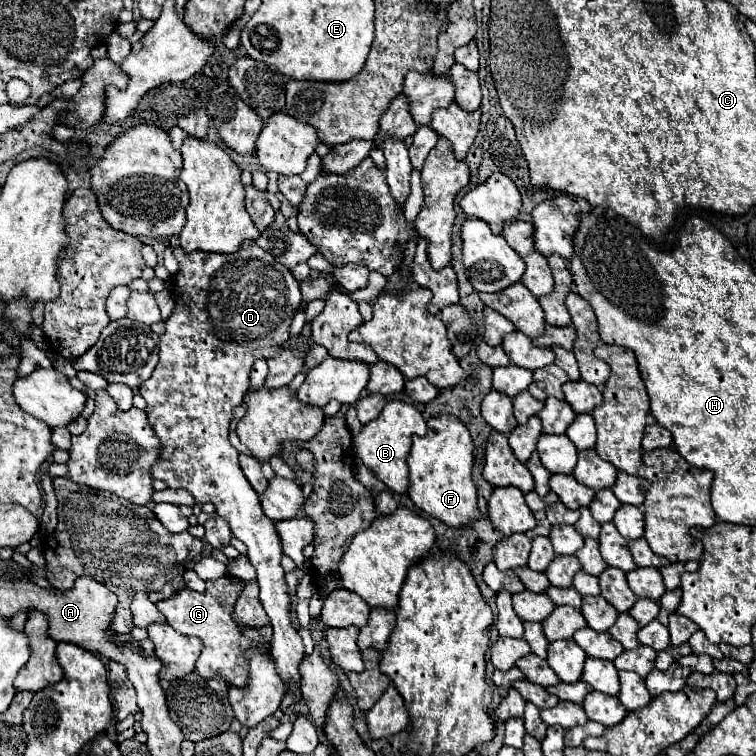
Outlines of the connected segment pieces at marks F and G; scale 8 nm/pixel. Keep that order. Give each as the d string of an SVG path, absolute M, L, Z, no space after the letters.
M440 415L428 419L428 433L414 437L414 447L408 457L410 487L408 495L414 505L450 527L462 527L480 517L476 505L476 487L472 481L474 443L464 421L452 415Z
M222 577L216 581L206 581L206 590L204 593L196 593L188 587L180 589L174 593L170 599L158 601L156 607L158 611L166 617L168 625L174 627L178 633L184 635L196 635L202 639L204 649L196 661L196 671L204 679L212 679L214 675L224 677L228 685L244 687L248 683L248 663L244 659L244 651L252 645L268 645L272 639L272 629L270 627L260 627L260 629L240 629L234 619L232 619L232 605L236 603L242 583L234 577Z

